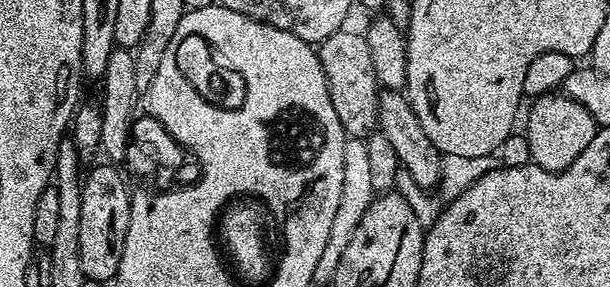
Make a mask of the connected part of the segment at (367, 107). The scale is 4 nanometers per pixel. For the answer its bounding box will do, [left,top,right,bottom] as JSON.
[316,28,380,138]

